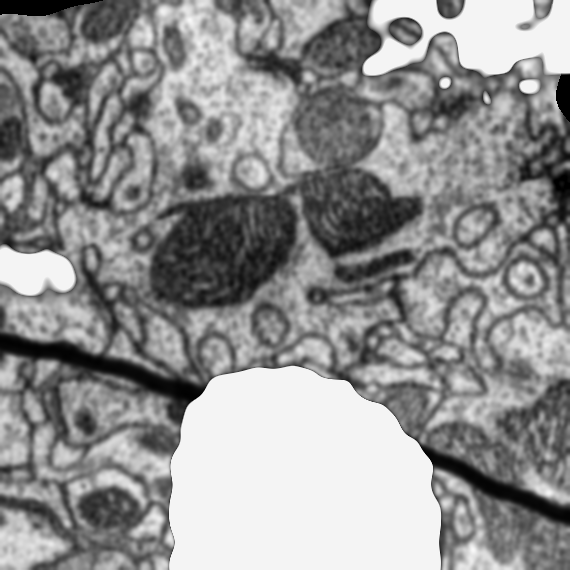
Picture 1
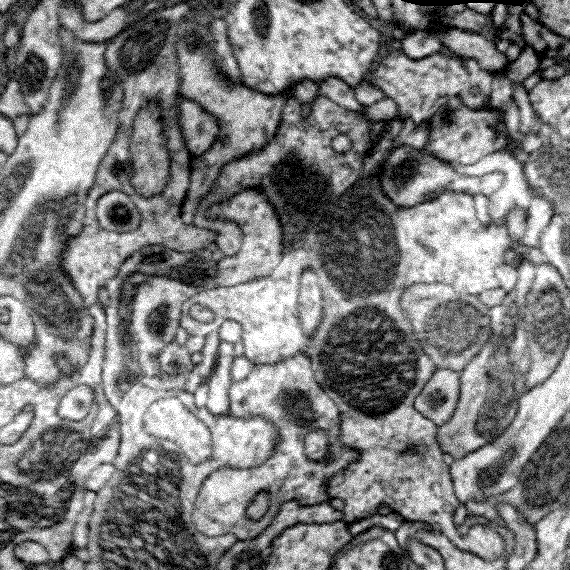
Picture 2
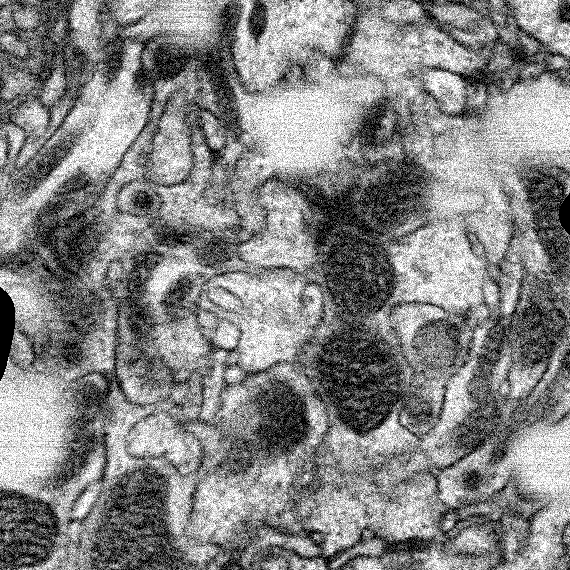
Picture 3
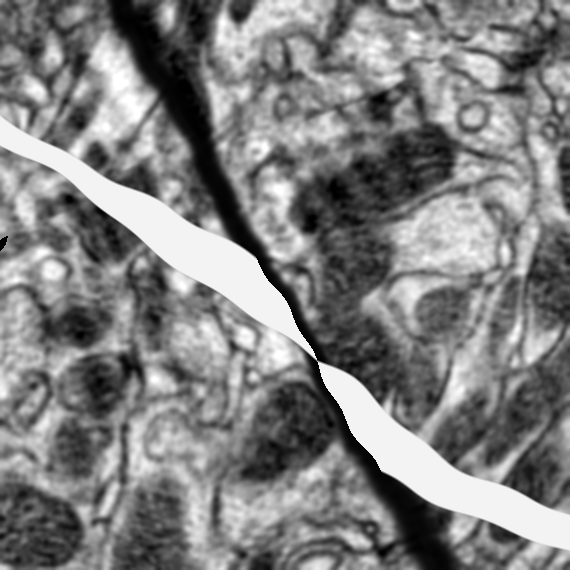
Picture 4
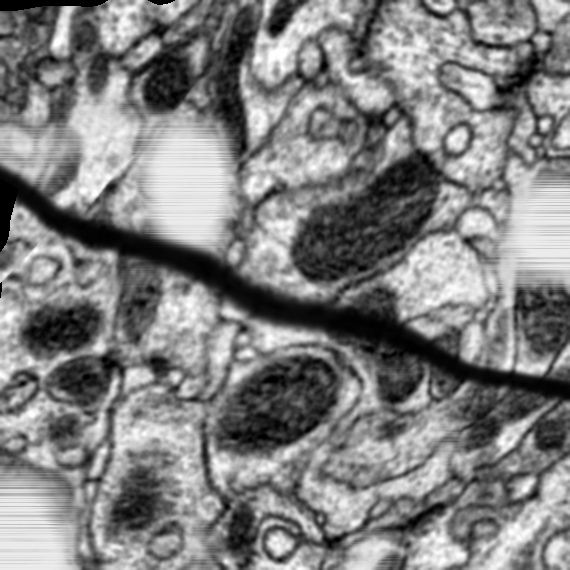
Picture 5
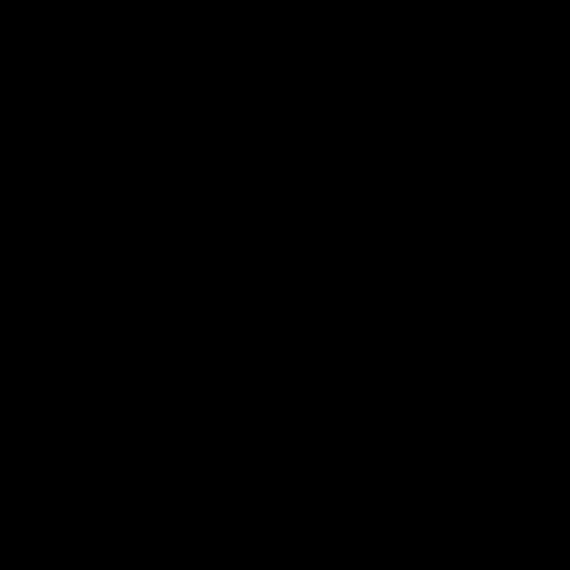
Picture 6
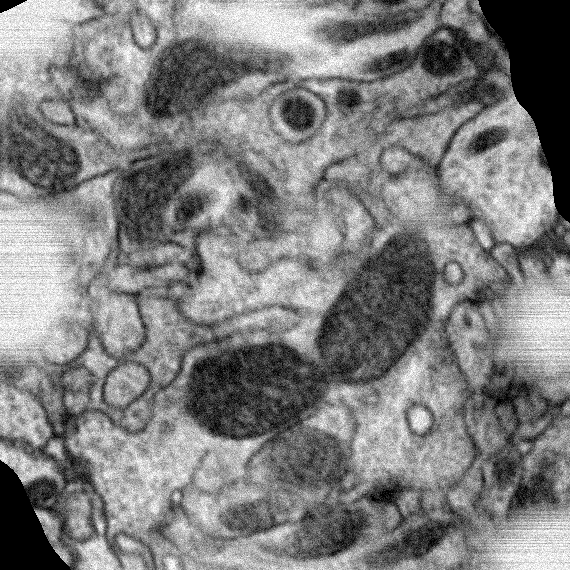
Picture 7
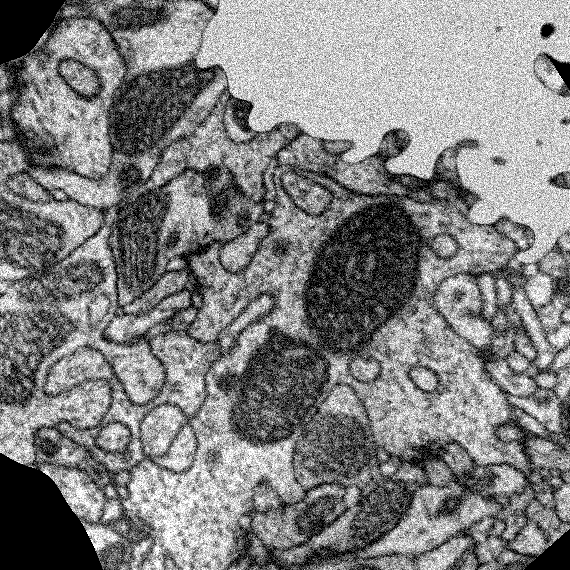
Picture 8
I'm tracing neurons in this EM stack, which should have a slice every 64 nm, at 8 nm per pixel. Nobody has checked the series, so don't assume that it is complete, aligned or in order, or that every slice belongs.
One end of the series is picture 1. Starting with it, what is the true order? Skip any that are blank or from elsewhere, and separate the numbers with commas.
1, 8, 7, 2, 3, 4, 5

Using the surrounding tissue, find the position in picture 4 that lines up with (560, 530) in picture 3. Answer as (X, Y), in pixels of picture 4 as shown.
(538, 569)

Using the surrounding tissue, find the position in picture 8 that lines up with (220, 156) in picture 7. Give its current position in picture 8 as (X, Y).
(193, 174)

